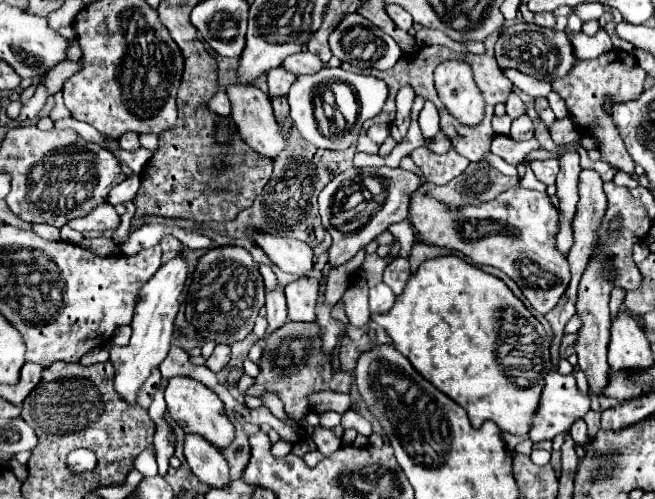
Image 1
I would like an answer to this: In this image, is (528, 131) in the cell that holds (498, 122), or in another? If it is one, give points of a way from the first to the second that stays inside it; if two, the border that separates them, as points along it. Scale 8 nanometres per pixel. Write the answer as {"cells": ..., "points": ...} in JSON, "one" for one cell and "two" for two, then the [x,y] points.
{"cells":"two","points":[[507,136],[510,134],[510,129],[512,127],[513,120]]}

